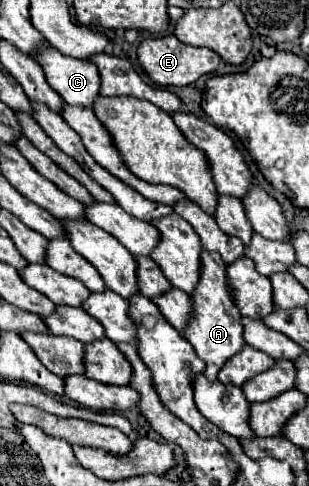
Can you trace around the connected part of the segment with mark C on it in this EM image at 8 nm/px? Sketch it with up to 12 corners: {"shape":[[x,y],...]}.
{"shape":[[38,47],[50,87],[68,103],[90,107],[100,75],[94,63]]}

